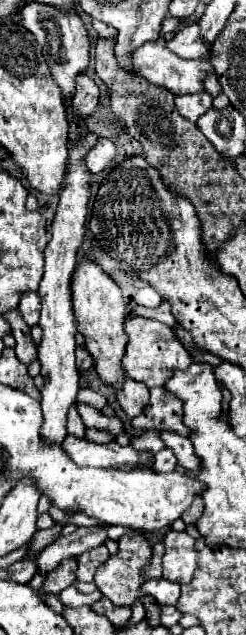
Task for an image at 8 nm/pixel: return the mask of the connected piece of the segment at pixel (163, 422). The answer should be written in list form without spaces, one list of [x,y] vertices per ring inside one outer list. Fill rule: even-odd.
[[[150,388],[150,404],[146,406],[146,414],[140,414],[140,418],[134,418],[134,430],[180,430],[184,436],[188,436],[188,430],[184,430],[180,422],[180,398],[174,394],[168,394],[164,388]]]

